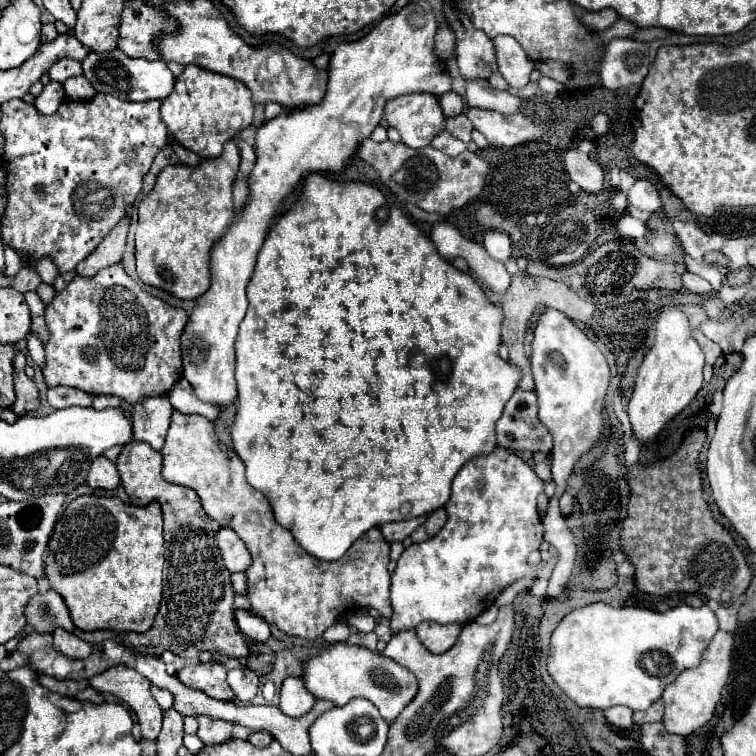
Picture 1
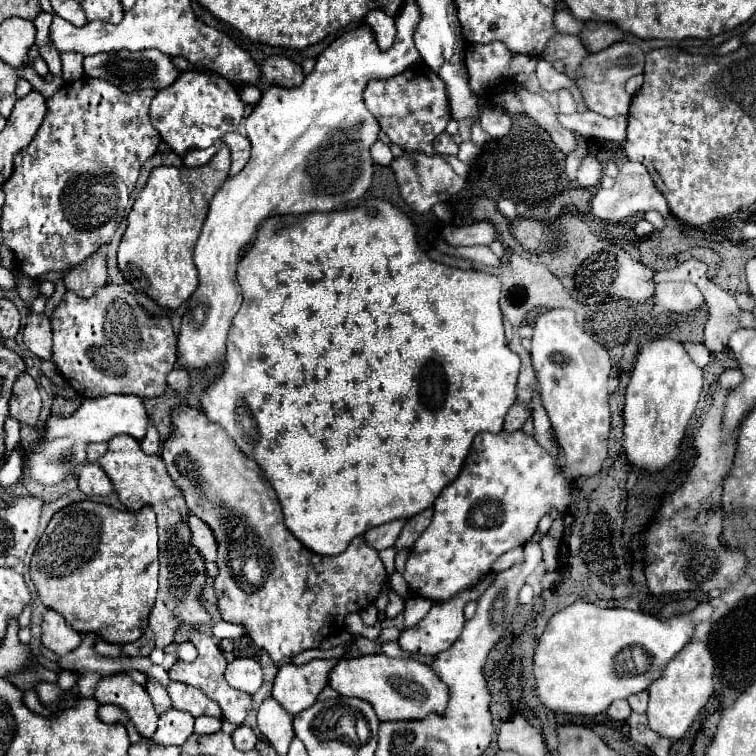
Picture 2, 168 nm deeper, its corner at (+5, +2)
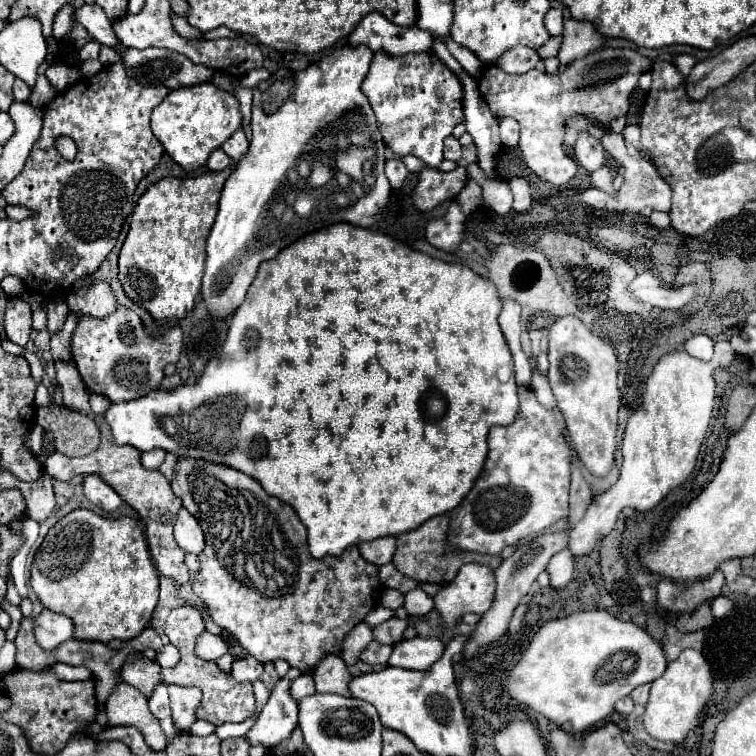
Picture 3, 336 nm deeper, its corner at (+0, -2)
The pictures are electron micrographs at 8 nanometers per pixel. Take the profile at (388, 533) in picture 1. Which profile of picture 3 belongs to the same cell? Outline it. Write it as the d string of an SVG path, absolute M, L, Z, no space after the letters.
M380 537L374 541L364 541L358 545L362 557L374 565L384 565L392 561L396 549L396 537Z

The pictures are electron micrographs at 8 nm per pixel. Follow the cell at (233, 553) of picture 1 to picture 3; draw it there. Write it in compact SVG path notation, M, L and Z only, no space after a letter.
M180 509L178 511L178 521L176 521L176 543L186 551L186 553L194 553L194 555L200 555L206 547L206 541L204 541L204 533L198 525L198 521L186 511L186 509Z

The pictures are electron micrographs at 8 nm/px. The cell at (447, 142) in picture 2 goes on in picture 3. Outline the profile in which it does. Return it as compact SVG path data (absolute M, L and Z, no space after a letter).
M454 135L444 139L444 159L458 161L460 159L460 149L462 149L462 145L458 143L458 139Z

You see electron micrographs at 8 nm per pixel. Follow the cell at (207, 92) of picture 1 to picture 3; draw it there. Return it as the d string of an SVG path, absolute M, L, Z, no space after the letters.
M200 83L170 91L152 113L152 133L160 139L166 153L186 171L202 167L210 153L218 149L234 131L242 127L240 103L234 95L212 83Z

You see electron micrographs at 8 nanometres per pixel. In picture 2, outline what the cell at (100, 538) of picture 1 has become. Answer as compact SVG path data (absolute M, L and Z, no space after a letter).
M79 501L51 517L31 557L29 573L41 603L61 613L73 629L79 633L97 633L107 643L131 643L147 629L149 611L157 593L157 569L157 523L151 507L133 513L93 501Z

